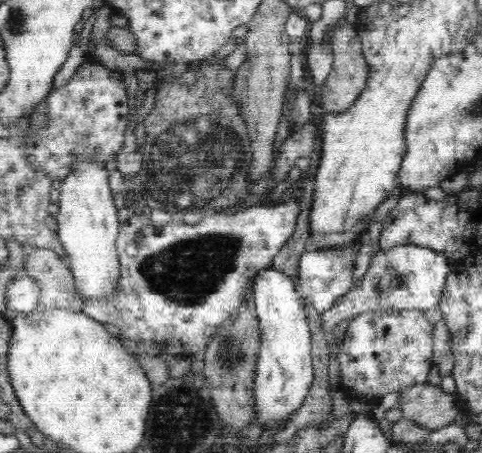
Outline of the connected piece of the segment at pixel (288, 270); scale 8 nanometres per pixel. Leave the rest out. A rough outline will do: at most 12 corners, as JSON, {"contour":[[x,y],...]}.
{"contour":[[311,200],[298,212],[294,235],[274,256],[271,267],[296,276],[310,233]]}

